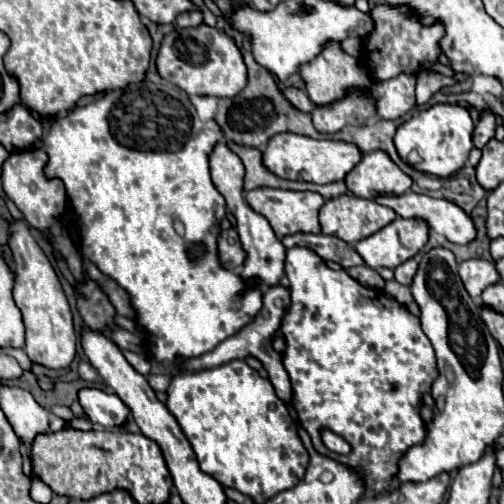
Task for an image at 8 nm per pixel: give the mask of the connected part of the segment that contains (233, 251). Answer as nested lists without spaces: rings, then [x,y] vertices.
[[[236,228],[222,230],[222,234],[220,234],[220,260],[224,262],[224,266],[228,270],[234,270],[234,272],[240,272],[244,268],[246,252],[240,244]]]

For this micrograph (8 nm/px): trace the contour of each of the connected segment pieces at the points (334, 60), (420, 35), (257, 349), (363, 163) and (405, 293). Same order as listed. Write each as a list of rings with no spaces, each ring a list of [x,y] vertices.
[[[330,40],[328,44],[324,44],[322,52],[312,60],[312,62],[306,62],[298,68],[304,84],[306,84],[306,92],[310,96],[310,100],[314,104],[330,104],[338,98],[344,96],[344,90],[348,88],[368,88],[368,72],[364,70],[362,62],[352,58],[350,54],[346,54],[340,46],[340,42],[336,40]]]
[[[376,6],[370,10],[370,16],[376,22],[376,30],[372,32],[372,38],[364,40],[364,64],[376,80],[388,80],[396,74],[402,74],[404,70],[420,70],[420,62],[436,62],[440,54],[438,40],[444,34],[444,26],[436,24],[430,28],[420,26],[420,22],[414,16],[408,16],[406,6]]]
[[[276,284],[276,286],[266,286],[262,290],[264,294],[264,308],[260,310],[260,314],[254,318],[254,322],[250,322],[248,326],[244,326],[238,334],[234,334],[232,338],[224,340],[220,346],[216,346],[216,350],[200,356],[200,358],[190,358],[190,360],[184,360],[184,366],[188,370],[202,370],[202,368],[214,368],[214,366],[222,366],[230,360],[242,360],[242,358],[248,358],[248,356],[254,356],[258,358],[264,368],[268,370],[268,378],[278,394],[278,398],[282,398],[286,404],[292,404],[292,388],[290,388],[290,378],[288,378],[288,372],[284,370],[284,364],[282,364],[282,356],[272,348],[272,342],[274,342],[274,336],[276,332],[280,330],[282,326],[282,318],[284,314],[288,312],[290,308],[290,288],[284,286],[284,284]]]
[[[384,150],[364,154],[344,182],[348,190],[360,198],[374,198],[374,194],[404,194],[412,186],[412,178],[404,174]]]
[[[390,280],[390,282],[386,282],[386,286],[384,286],[384,292],[386,292],[386,296],[394,298],[394,300],[396,300],[396,302],[400,302],[402,306],[412,306],[412,304],[414,304],[414,302],[412,302],[410,288],[408,288],[408,286],[402,286],[402,284],[398,284],[396,280]]]

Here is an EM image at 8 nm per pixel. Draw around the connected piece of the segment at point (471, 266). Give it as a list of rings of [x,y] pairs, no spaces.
[[[482,258],[462,262],[460,264],[460,278],[462,278],[462,284],[474,302],[478,302],[478,298],[486,286],[502,282],[496,262],[488,262]]]

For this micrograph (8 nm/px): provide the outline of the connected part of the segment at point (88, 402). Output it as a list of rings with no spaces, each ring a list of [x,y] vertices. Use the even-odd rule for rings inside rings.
[[[84,388],[80,390],[78,398],[84,412],[94,424],[100,424],[104,428],[122,428],[126,422],[130,422],[130,408],[112,392]]]

